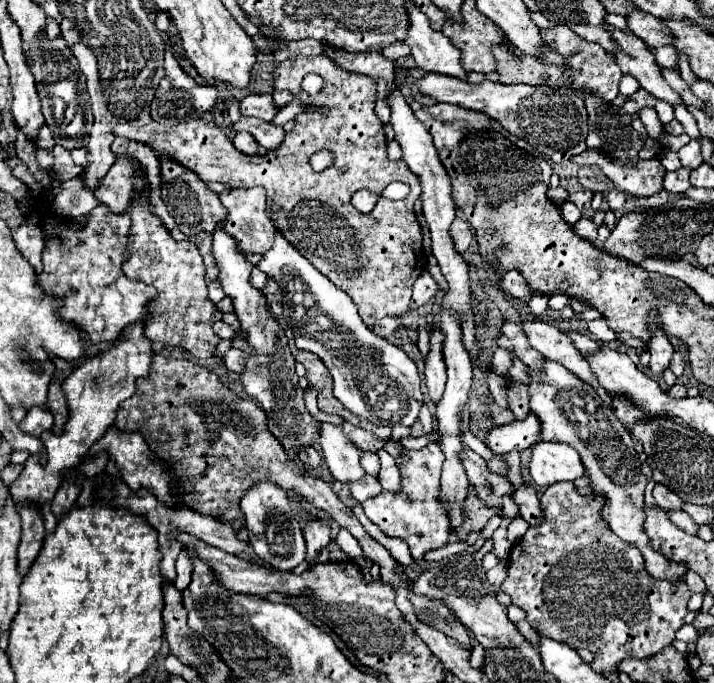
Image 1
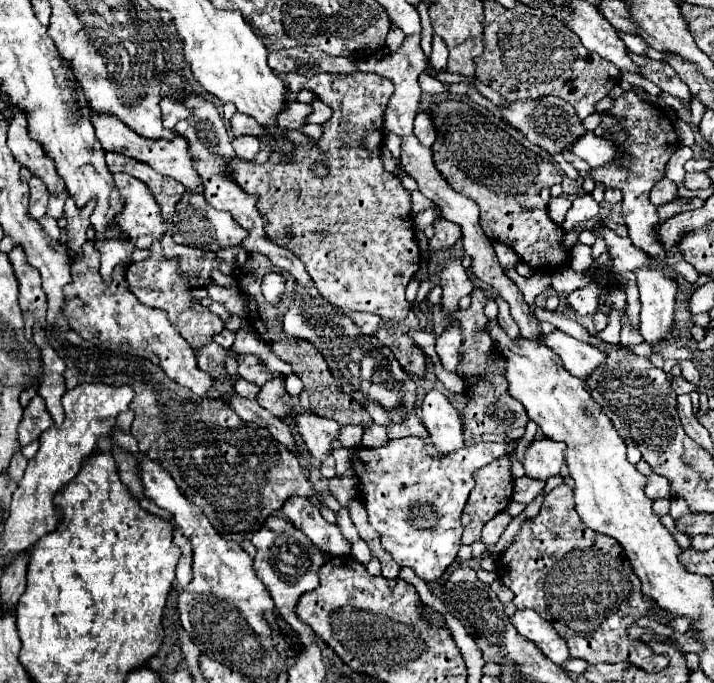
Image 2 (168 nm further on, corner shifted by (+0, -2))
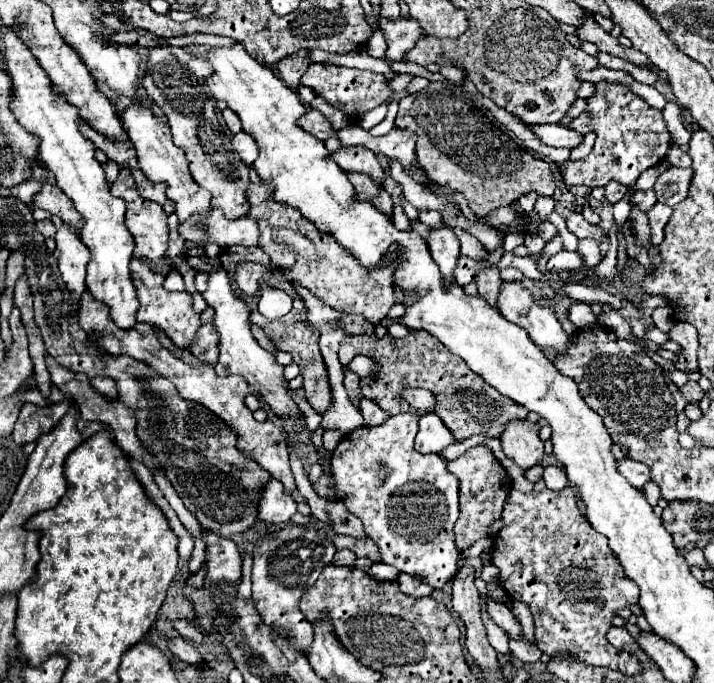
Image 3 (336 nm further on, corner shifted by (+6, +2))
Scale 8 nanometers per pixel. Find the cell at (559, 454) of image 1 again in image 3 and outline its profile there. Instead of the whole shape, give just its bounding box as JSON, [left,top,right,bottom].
[500,420,546,470]

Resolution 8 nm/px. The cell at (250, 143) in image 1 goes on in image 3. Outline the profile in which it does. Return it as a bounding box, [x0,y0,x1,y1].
[232,132,258,166]

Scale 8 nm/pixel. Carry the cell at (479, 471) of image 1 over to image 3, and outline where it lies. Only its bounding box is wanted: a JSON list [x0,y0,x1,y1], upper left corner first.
[360,398,388,426]

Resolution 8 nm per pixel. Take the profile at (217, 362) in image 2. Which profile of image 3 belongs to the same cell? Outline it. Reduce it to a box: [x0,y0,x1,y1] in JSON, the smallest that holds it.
[130,260,200,348]

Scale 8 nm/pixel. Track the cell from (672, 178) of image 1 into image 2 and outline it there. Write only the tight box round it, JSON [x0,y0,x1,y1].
[650,178,678,206]

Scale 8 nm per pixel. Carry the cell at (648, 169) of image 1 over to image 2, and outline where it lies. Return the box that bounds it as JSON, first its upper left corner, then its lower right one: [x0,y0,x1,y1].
[570,132,626,168]

